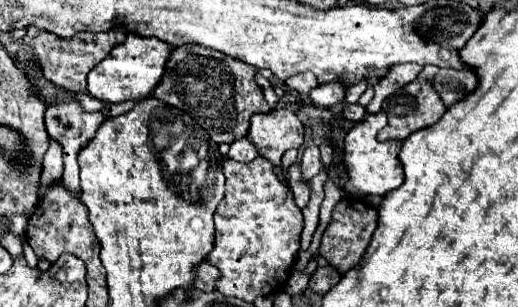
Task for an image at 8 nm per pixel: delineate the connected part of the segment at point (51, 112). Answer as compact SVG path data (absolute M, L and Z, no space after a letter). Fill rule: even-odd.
M59 104L45 110L45 126L51 140L63 144L65 170L61 182L79 196L79 166L77 154L87 144L105 118L101 112L83 112L73 104Z

